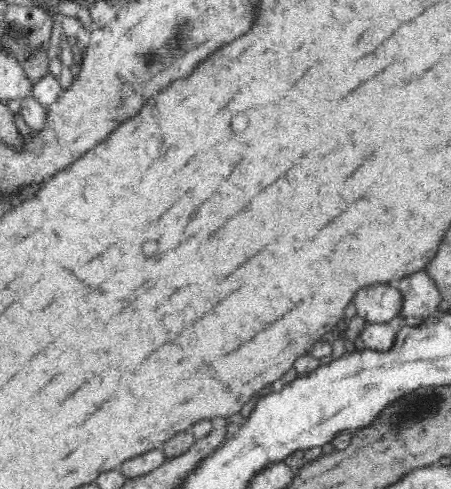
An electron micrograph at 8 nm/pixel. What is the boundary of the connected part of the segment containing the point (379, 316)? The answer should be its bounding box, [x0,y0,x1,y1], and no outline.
[354,283,403,322]

